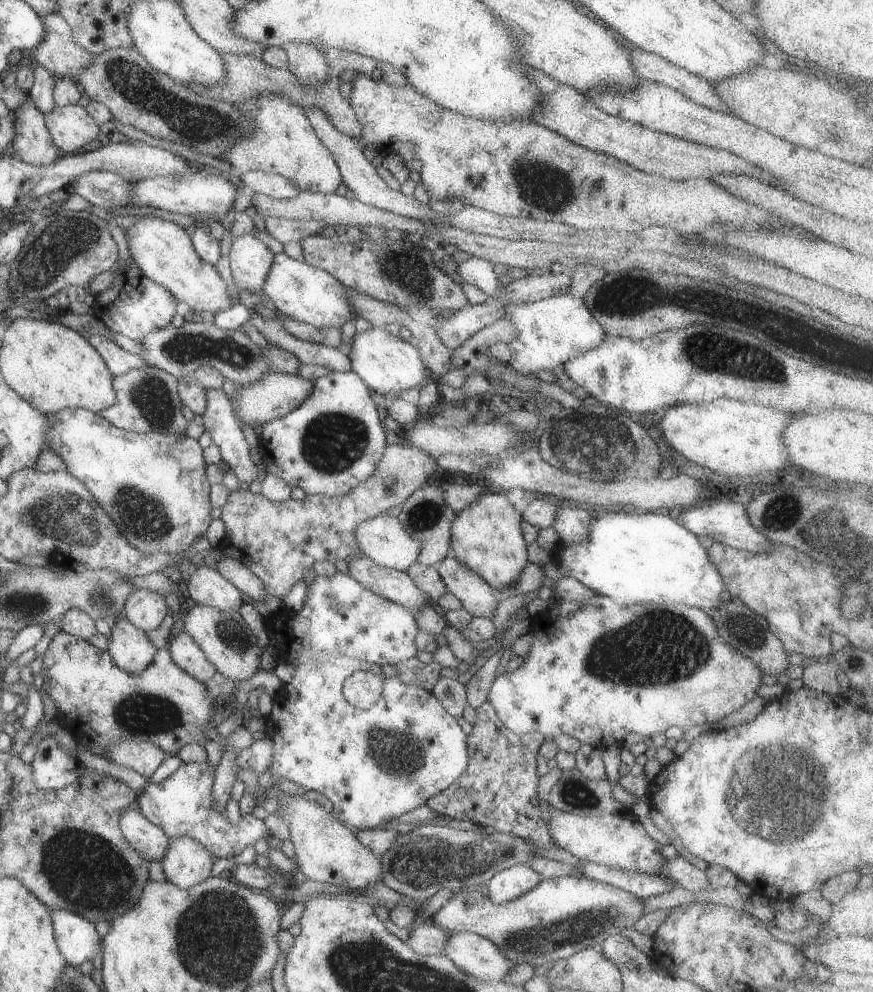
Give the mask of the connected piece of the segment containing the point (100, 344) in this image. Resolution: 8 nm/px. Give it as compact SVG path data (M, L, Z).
M82 331L79 334L99 353L112 376L147 365L139 355L125 351L112 340L88 331Z

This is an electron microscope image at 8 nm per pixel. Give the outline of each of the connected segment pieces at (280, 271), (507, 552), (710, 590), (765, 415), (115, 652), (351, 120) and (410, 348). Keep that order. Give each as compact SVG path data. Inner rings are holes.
M275 253L269 270L261 285L261 295L268 299L268 305L277 313L285 315L298 323L307 323L317 327L339 327L353 316L358 317L354 307L348 304L345 292L352 292L350 287L342 285L328 272L316 269L303 260L296 260L285 255Z
M487 487L471 495L473 502L468 504L462 511L456 512L450 524L450 554L461 564L464 564L470 571L476 572L494 591L507 585L513 584L520 575L520 570L527 564L526 542L524 541L520 524L522 515L509 503L505 493L498 493L489 490Z
M607 509L603 511L603 514L599 514L599 516L596 516L594 519L589 521L588 537L586 539L583 539L575 544L570 544L566 547L561 547L557 556L557 564L561 565L561 568L566 572L567 578L571 578L575 580L575 582L581 583L583 587L590 588L591 591L593 590L593 592L596 592L598 595L609 597L615 602L619 602L619 604L631 604L631 602L633 602L633 604L635 604L635 602L669 602L669 604L677 604L677 602L679 602L679 604L685 604L685 606L695 606L697 610L709 612L710 610L717 608L725 601L735 600L726 592L724 580L716 571L716 566L709 560L706 548L703 548L701 544L698 544L697 536L695 536L692 532L685 530L683 527L679 528L679 524L667 515L662 516L649 514L649 512L640 514L630 510L626 510L626 512L629 512L629 514L623 514L623 512L619 512L619 510Z
M729 397L699 404L677 403L659 412L663 412L658 424L665 442L699 466L727 476L751 476L787 466L779 432L789 422L789 414L765 410L757 404L743 404Z
M123 615L111 624L106 651L123 671L134 674L144 671L155 654L155 647L145 633Z
M331 78L325 82L325 92L321 92L315 100L319 102L319 108L323 110L325 116L328 116L329 122L343 134L351 136L351 138L357 138L361 134L361 125L355 114L353 114L353 109L349 106L349 102L345 98L341 97L339 90L339 80L337 78ZM327 88L331 94L327 94Z
M372 326L363 331L356 331L347 346L350 368L377 394L401 392L415 385L419 385L420 388L425 379L434 379L412 342L401 340L399 336L389 333L384 327Z

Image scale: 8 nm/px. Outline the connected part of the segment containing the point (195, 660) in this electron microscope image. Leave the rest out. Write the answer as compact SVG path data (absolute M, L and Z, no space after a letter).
M183 630L174 631L169 640L168 651L173 662L199 682L207 682L216 672L197 643Z

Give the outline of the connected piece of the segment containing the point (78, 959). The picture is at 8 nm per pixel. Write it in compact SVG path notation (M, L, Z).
M66 910L50 911L54 941L67 963L74 967L85 960L92 960L99 949L102 938L97 935L93 923Z

